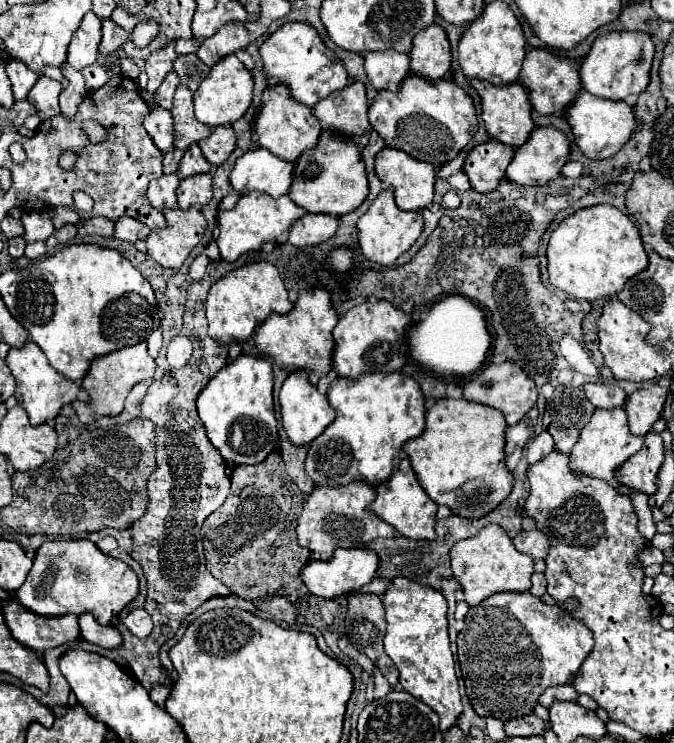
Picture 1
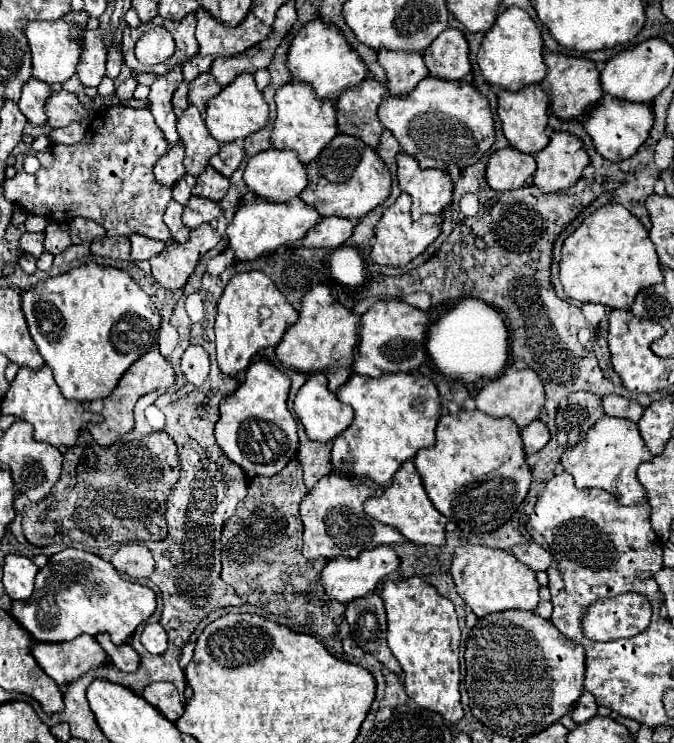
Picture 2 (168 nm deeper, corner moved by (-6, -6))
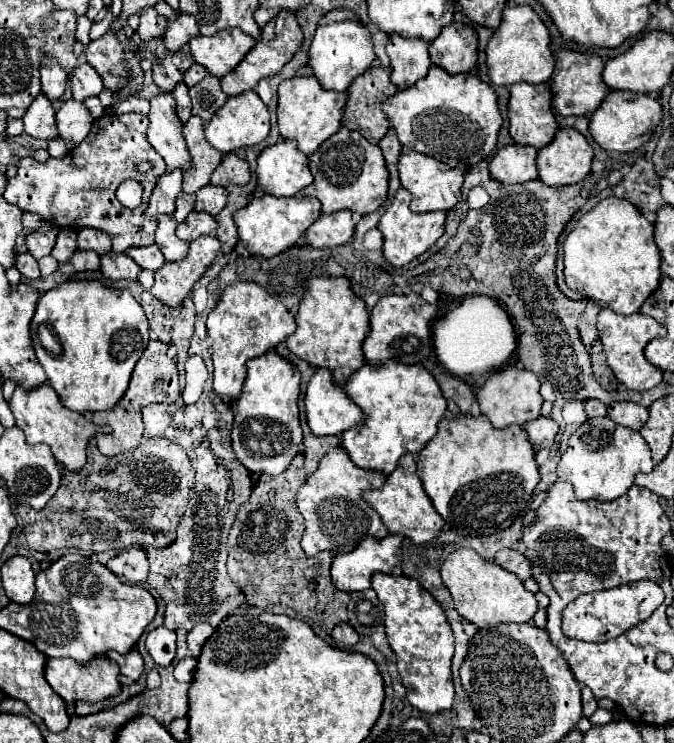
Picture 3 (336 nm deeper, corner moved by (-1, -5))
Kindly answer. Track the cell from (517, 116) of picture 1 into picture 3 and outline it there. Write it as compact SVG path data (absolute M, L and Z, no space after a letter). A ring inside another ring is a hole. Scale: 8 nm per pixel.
M514 83L510 85L510 101L508 101L508 119L510 119L510 137L518 145L532 145L536 149L546 147L558 129L554 113L550 109L550 87L542 85L528 85L528 83Z

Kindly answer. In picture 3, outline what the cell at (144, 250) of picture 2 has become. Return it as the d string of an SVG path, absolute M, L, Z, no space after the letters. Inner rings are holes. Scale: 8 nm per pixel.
M156 245L130 247L126 253L128 253L140 267L150 269L150 271L156 271L156 269L162 267L162 263L164 263L164 255L162 255L162 251L158 251Z

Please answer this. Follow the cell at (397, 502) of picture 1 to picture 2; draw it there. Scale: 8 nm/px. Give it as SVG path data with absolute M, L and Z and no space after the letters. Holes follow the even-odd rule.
M407 460L399 468L399 472L393 476L391 486L381 496L365 500L365 512L369 516L373 516L377 522L397 528L407 540L411 540L415 544L433 544L433 546L445 544L447 518L441 512L437 512L435 506L431 504L413 460Z

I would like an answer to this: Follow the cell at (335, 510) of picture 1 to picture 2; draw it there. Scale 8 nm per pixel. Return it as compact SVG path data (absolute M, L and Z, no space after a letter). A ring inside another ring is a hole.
M331 470L323 480L319 480L307 496L301 500L301 520L303 520L303 556L305 558L357 558L363 550L371 550L383 544L399 544L401 534L387 524L381 524L365 514L363 502L375 496L375 488L381 488L367 476L343 476Z

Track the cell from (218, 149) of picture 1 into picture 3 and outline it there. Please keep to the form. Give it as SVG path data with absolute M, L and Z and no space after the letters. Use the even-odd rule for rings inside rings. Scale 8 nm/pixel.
M236 153L224 155L222 163L214 169L210 183L212 185L244 185L250 179L250 171L248 171L248 163L244 159L240 159Z

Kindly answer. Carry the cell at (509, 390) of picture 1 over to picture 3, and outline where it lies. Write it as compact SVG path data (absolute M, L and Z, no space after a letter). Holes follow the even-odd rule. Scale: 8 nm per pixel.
M506 365L488 377L488 381L478 391L476 401L480 405L480 411L490 419L490 423L496 429L504 429L508 425L524 425L526 421L540 417L542 397L538 389L540 389L540 381L534 373L520 369L516 365Z

